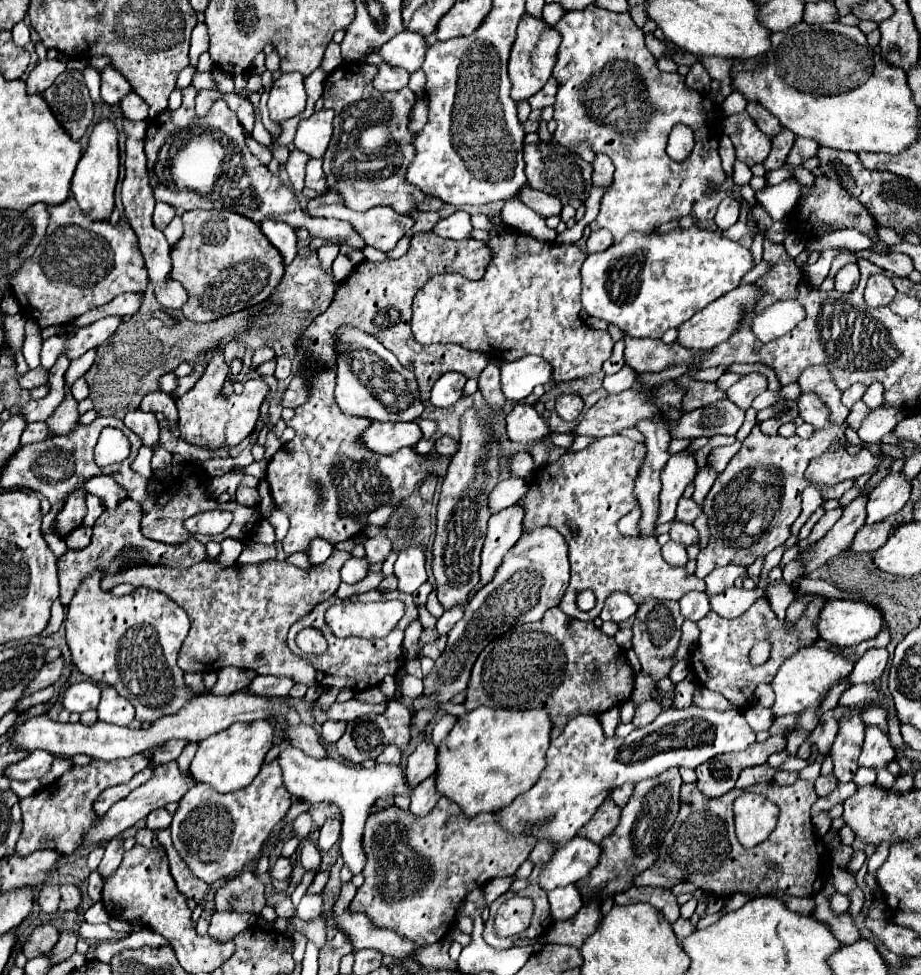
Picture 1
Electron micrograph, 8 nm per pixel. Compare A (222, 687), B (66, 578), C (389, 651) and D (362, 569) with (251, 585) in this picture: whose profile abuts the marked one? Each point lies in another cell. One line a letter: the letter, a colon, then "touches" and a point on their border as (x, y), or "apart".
A: touches (230, 666)
B: touches (156, 564)
C: touches (295, 652)
D: touches (342, 567)

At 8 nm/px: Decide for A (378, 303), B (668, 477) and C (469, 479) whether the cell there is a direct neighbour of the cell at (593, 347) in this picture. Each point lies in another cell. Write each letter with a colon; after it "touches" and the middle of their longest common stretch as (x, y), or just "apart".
A: touches (462, 276)
B: apart
C: apart

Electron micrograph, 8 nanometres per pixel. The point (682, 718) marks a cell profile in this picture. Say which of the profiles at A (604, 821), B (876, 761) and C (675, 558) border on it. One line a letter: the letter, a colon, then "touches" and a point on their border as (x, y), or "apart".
A: touches (591, 816)
B: apart
C: apart

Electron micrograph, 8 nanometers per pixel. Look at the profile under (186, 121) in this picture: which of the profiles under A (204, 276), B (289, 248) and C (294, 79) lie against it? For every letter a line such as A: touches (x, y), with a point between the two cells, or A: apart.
A: touches (226, 210)
B: touches (280, 220)
C: apart

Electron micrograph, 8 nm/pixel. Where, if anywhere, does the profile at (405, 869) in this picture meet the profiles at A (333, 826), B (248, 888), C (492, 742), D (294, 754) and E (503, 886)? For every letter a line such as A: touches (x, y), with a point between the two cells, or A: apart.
A: apart
B: apart
C: touches (478, 814)
D: touches (363, 843)
E: touches (495, 878)

